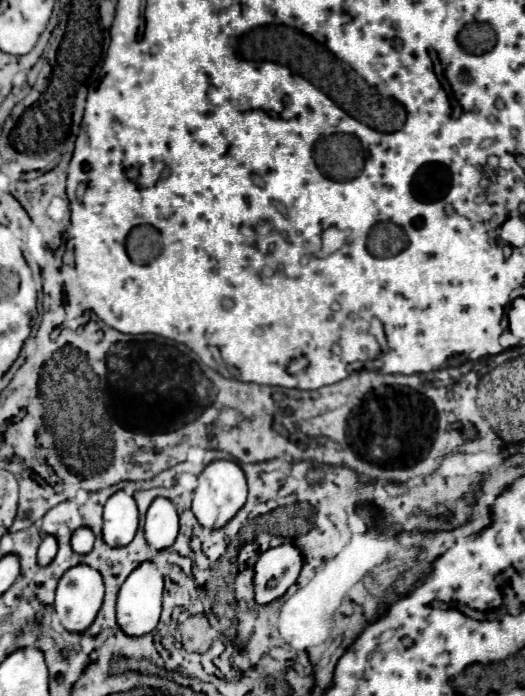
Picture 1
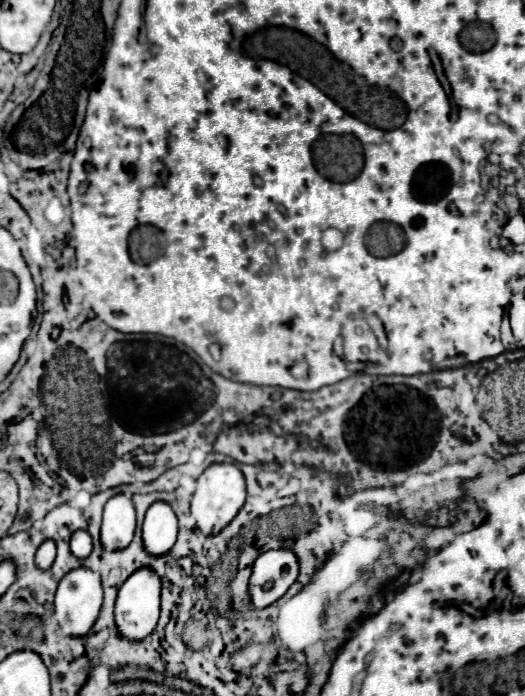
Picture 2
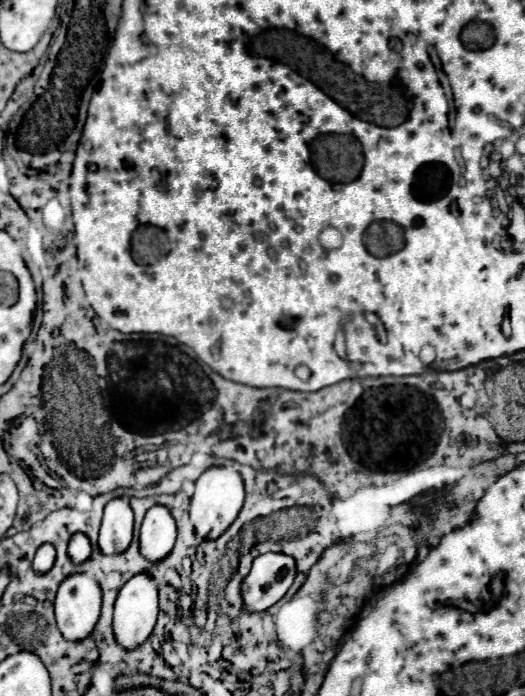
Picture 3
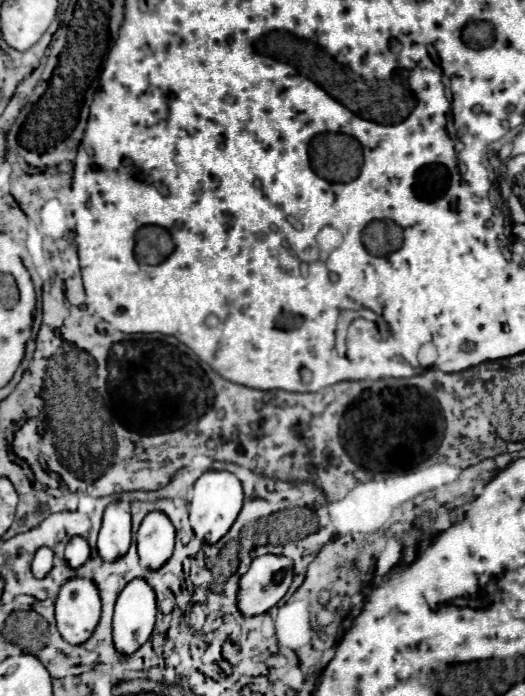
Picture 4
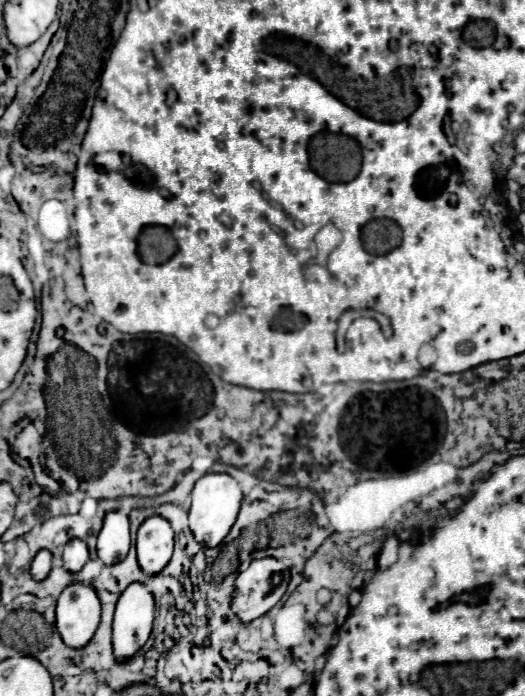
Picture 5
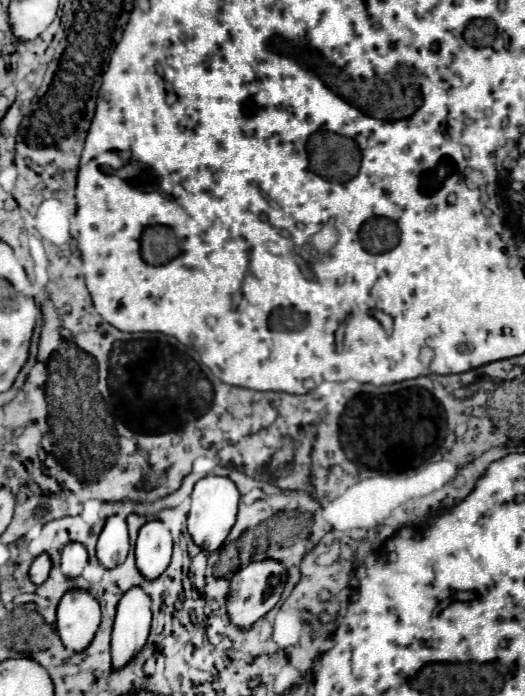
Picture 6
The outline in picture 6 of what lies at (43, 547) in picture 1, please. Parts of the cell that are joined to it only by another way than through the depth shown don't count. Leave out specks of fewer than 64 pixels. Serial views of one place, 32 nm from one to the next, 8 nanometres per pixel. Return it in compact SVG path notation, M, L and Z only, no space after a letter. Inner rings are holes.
M40 554L40 556L34 560L34 564L30 566L30 580L32 580L32 584L36 584L36 586L44 584L46 578L48 578L48 572L50 572L48 554Z

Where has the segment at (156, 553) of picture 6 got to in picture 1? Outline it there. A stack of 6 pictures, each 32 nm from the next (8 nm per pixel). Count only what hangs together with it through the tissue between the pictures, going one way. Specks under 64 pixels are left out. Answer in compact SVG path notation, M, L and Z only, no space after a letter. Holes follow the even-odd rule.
M156 498L148 512L144 522L144 538L150 548L154 550L166 550L174 544L178 536L178 514L174 504L168 498Z

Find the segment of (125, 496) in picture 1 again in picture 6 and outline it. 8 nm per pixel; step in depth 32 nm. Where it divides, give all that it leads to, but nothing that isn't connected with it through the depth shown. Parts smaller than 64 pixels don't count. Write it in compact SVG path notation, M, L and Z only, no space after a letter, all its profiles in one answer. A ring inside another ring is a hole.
M110 516L96 546L96 556L104 568L114 568L126 560L128 530L124 516Z

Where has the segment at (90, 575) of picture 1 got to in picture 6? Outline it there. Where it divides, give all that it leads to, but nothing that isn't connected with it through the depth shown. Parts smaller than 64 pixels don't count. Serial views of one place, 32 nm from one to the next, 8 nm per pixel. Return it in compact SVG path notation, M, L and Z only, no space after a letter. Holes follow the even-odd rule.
M70 590L58 606L58 634L70 652L82 652L100 626L100 604L90 592Z

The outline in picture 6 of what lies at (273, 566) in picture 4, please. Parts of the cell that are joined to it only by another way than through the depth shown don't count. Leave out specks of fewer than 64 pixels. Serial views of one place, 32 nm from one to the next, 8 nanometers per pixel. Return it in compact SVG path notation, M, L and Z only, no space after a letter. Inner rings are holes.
M278 560L250 562L246 568L240 568L238 572L234 572L230 580L230 592L226 596L226 612L232 624L242 630L248 630L256 620L266 616L280 600L284 582L286 582L286 566L284 562L278 562Z

